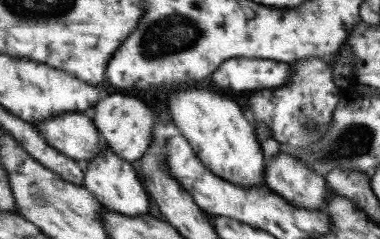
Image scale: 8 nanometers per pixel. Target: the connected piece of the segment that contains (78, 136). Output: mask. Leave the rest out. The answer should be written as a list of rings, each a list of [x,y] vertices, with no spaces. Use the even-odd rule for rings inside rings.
[[[68,112],[35,125],[62,154],[86,163],[102,153],[102,136],[86,113]]]

